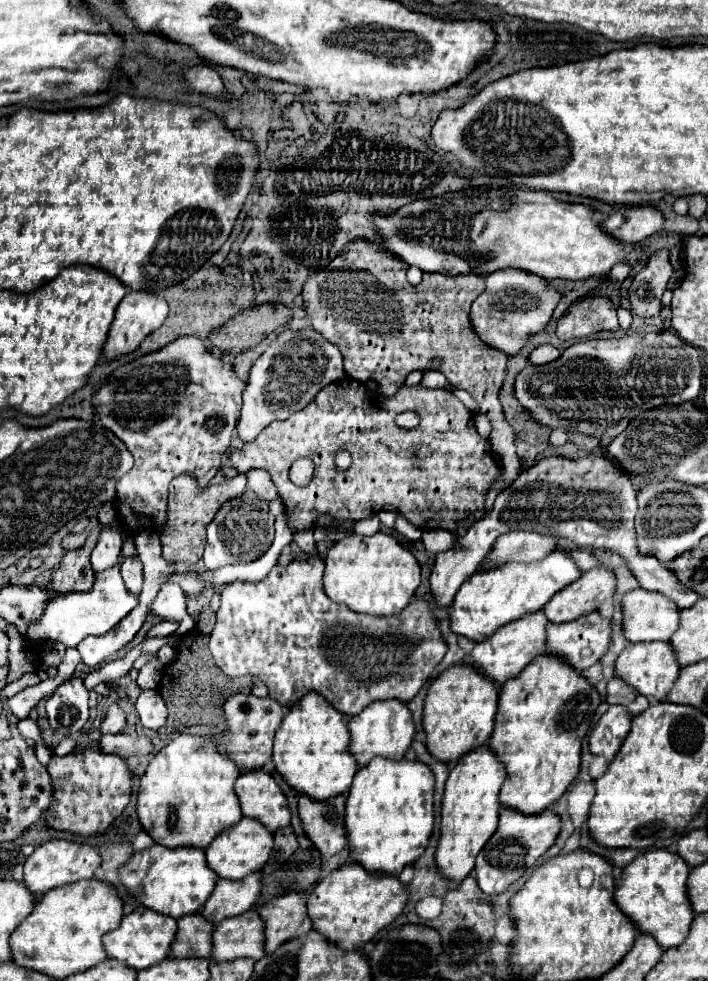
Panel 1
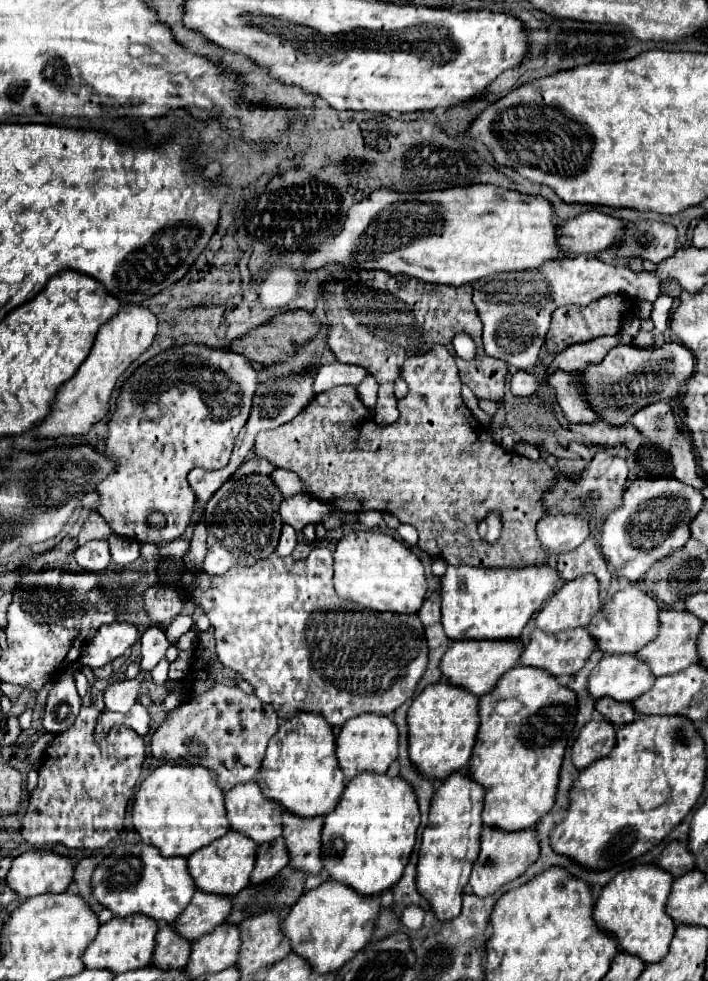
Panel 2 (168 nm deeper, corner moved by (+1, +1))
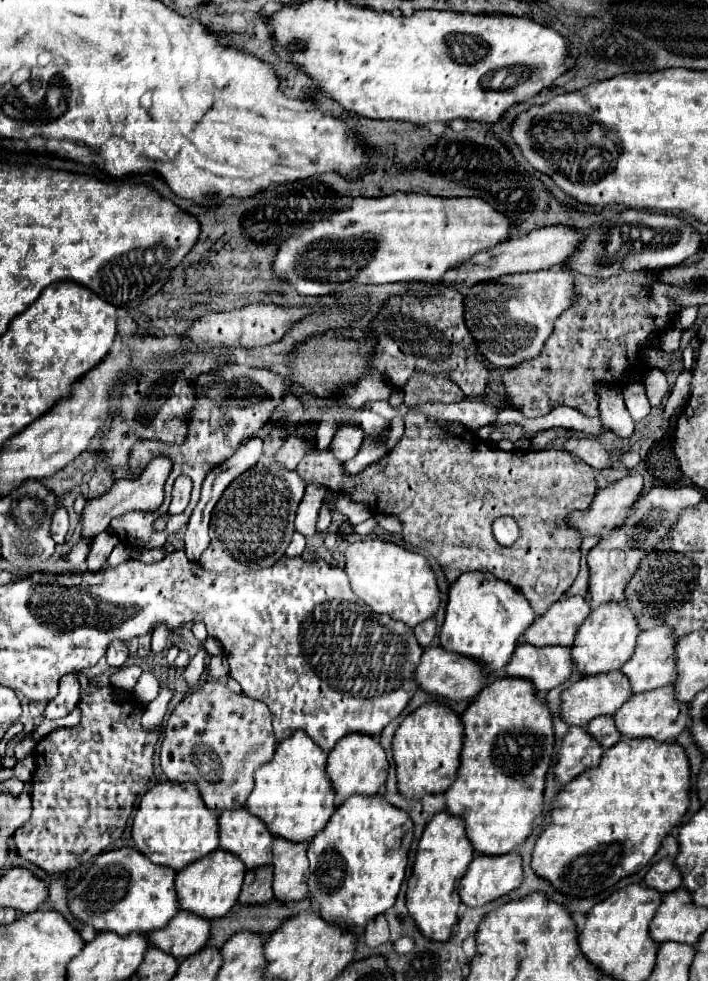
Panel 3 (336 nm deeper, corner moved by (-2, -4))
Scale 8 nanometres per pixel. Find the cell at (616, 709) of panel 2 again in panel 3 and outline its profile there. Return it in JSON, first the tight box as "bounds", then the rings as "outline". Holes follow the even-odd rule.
{"bounds":[587,716,621,748],"outline":[[[599,716],[597,720],[591,720],[589,726],[587,726],[587,732],[603,748],[611,748],[613,744],[617,744],[621,740],[621,734],[617,732],[617,728],[613,728],[613,718],[611,716]]]}

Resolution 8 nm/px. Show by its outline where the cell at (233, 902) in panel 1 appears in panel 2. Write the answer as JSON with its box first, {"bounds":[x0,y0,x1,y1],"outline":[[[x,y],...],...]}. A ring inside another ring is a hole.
{"bounds":[174,891,232,941],"outline":[[[196,891],[190,905],[174,921],[176,931],[188,941],[214,931],[232,911],[232,899],[228,895],[210,895],[206,891]]]}

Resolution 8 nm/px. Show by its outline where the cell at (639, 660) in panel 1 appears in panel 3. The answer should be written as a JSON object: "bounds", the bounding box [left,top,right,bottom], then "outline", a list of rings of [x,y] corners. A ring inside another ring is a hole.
{"bounds":[559,670,631,726],"outline":[[[619,670],[605,672],[601,676],[585,676],[585,678],[573,682],[571,686],[567,686],[563,690],[559,716],[569,726],[587,726],[597,716],[605,716],[605,714],[617,712],[617,708],[621,708],[621,704],[625,704],[625,700],[629,696],[631,696],[629,680],[625,680],[625,676],[621,676]]]}

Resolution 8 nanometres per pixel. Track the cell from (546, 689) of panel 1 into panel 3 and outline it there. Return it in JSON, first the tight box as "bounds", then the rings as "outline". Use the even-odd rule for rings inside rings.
{"bounds":[445,678,553,856],"outline":[[[497,678],[481,690],[471,706],[461,714],[463,750],[455,782],[445,792],[445,810],[465,822],[473,850],[483,856],[513,852],[533,830],[533,818],[543,812],[545,774],[553,756],[553,722],[545,702],[537,700],[525,680]]]}

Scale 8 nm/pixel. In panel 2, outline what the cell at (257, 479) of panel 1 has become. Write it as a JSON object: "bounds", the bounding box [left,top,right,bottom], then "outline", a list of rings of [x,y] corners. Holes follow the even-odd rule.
{"bounds":[270,469,302,497],"outline":[[[276,469],[276,471],[270,473],[270,479],[274,481],[274,485],[280,489],[280,493],[284,497],[302,493],[302,483],[300,483],[300,479],[298,479],[296,473],[290,473],[286,469]]]}

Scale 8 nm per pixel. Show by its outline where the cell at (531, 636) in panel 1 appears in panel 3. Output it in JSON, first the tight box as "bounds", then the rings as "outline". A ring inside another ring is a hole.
{"bounds":[413,646,487,702],"outline":[[[431,646],[423,652],[421,662],[415,668],[413,676],[419,684],[419,690],[433,694],[433,696],[443,696],[443,698],[453,700],[453,702],[475,698],[481,692],[483,684],[487,682],[485,672],[481,672],[481,668],[477,668],[477,664],[473,664],[467,656],[457,656],[457,654],[445,652],[439,646]]]}

